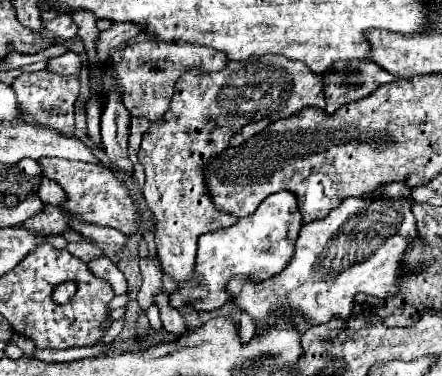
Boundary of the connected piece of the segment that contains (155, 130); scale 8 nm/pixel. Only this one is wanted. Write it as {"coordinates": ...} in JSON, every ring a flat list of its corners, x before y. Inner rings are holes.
{"coordinates":[[282,55,228,61,226,69,216,73,190,69,178,79,170,109,150,125,138,151,146,173,144,199,156,219,156,253,164,273,170,273,176,281,190,279,194,275,198,237,238,221,228,213,218,213,202,175,202,165,228,147,234,131,250,121,278,121,304,107,324,109,324,105,322,77,306,69,306,65,302,67,300,61,290,61]]}

